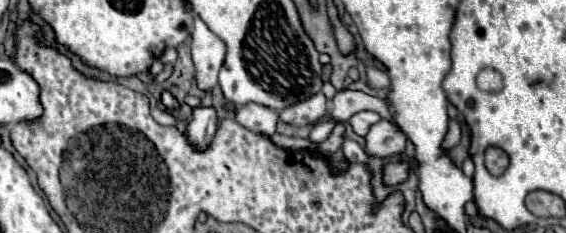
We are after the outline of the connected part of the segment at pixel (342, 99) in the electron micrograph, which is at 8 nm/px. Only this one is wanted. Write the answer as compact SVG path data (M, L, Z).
M338 91L336 97L332 99L332 117L334 121L348 121L354 113L364 111L364 109L372 109L376 113L380 113L384 119L392 117L392 111L388 109L386 101L378 99L378 97L370 97L366 93L360 91Z

